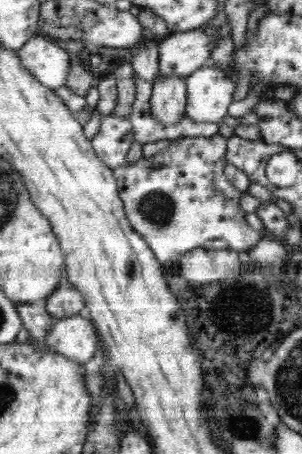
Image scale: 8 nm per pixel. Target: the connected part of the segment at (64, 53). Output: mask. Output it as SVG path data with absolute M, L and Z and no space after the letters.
M38 33L17 54L21 64L48 88L59 89L67 83L71 53L55 40Z

